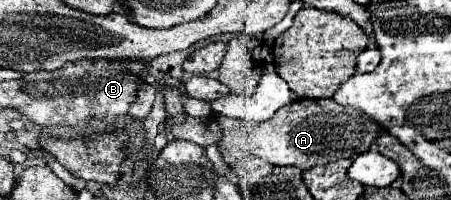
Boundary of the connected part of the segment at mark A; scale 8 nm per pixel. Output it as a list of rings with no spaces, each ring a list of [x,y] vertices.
[[[297,99],[295,103],[281,107],[273,119],[263,123],[229,119],[223,115],[215,115],[215,119],[223,129],[219,151],[229,167],[249,153],[271,165],[293,165],[307,171],[315,165],[325,165],[343,157],[355,159],[369,151],[375,145],[377,135],[385,131],[375,119],[361,115],[361,111],[353,111],[353,107],[341,107],[339,103],[333,103],[333,99]]]

